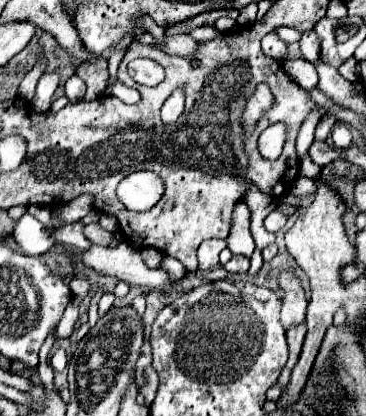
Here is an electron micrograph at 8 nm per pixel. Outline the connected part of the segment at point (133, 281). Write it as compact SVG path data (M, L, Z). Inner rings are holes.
M121 242L115 248L91 244L91 248L81 252L81 262L99 274L127 280L131 286L163 290L177 284L175 280L171 280L167 270L149 268L141 258L139 248L133 246L133 242Z

